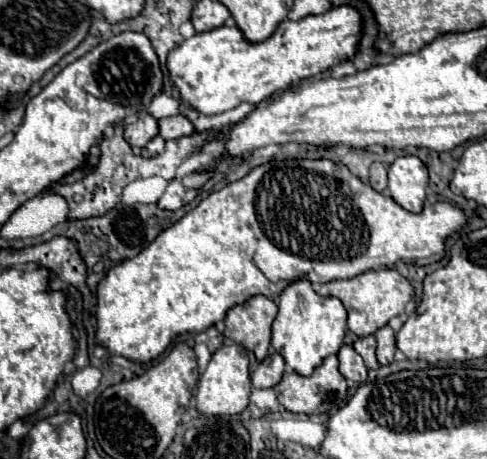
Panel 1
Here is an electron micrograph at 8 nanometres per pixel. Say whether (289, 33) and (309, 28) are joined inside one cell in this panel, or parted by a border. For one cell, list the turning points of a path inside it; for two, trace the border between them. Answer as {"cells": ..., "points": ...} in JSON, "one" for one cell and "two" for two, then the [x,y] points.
{"cells":"one","points":[[297,39]]}

